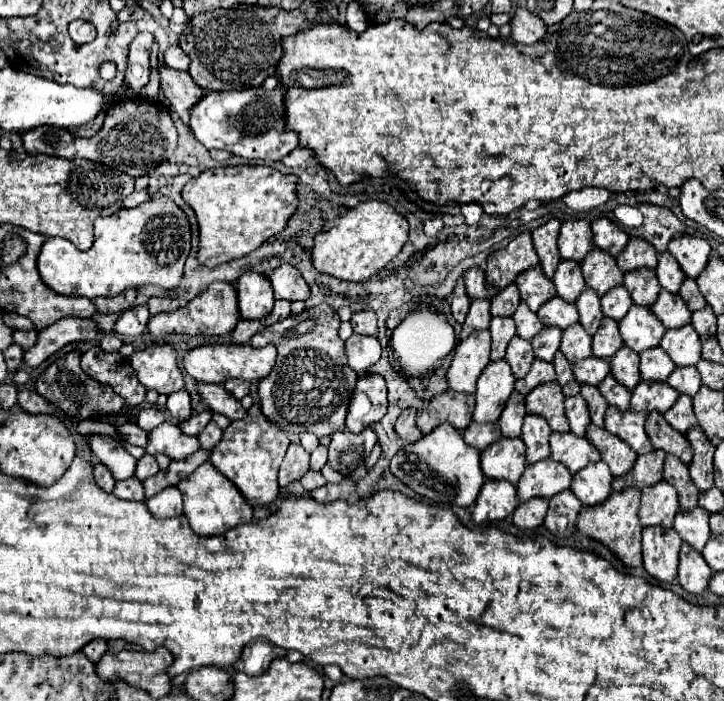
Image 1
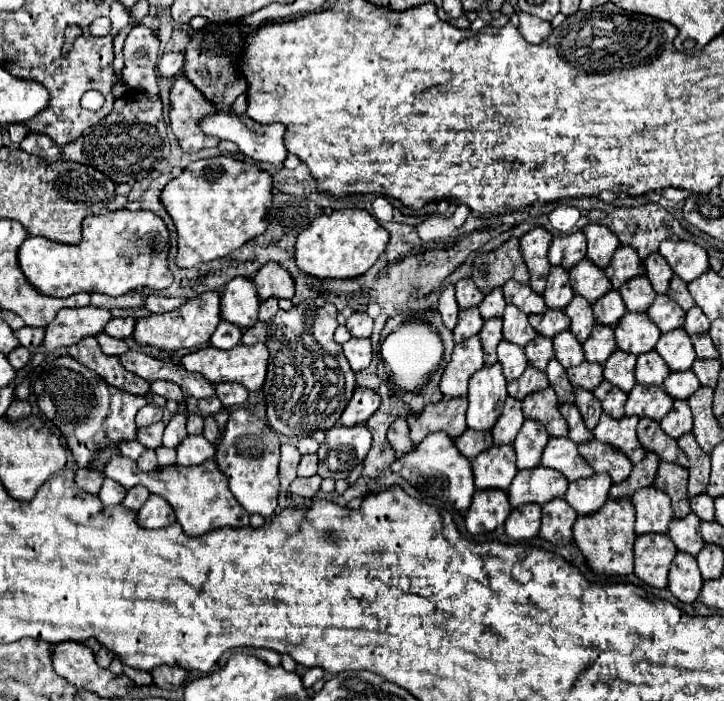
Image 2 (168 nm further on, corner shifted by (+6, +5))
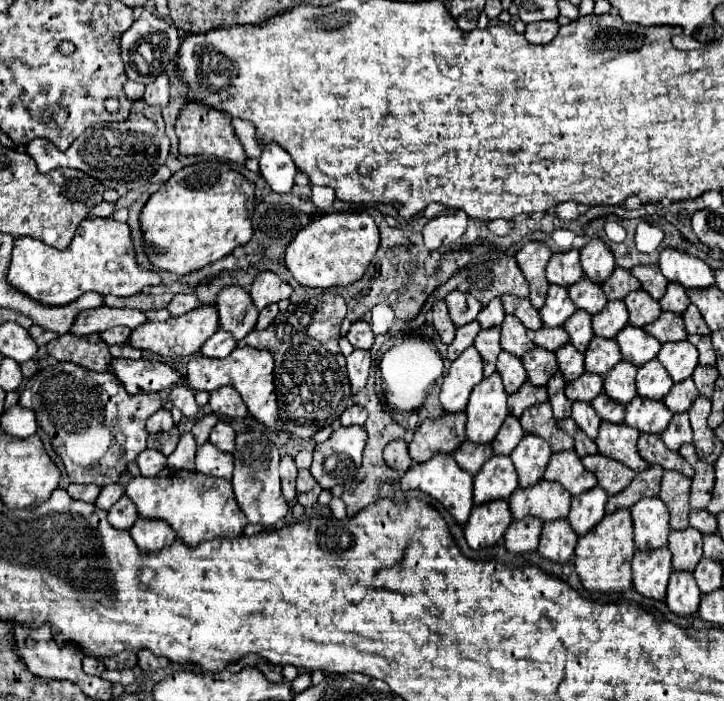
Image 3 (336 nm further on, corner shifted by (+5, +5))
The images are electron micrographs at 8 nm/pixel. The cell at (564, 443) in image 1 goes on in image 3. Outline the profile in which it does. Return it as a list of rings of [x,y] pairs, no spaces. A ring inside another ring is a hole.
[[[574,449],[552,453],[544,479],[558,481],[570,495],[580,495],[596,485],[594,475],[582,467]]]

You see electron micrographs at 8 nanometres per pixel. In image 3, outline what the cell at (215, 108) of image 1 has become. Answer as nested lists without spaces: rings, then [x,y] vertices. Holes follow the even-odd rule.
[[[262,143],[260,173],[276,193],[288,193],[294,185],[294,161],[276,143]]]

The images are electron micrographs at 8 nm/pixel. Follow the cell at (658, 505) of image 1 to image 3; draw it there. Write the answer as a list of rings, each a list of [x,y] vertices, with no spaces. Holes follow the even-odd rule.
[[[658,497],[640,499],[630,511],[638,549],[658,549],[668,543],[670,511],[666,511],[666,505]]]

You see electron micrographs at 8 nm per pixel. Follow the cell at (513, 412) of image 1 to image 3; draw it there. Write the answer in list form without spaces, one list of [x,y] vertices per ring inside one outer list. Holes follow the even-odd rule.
[[[508,415],[506,423],[500,427],[498,435],[492,441],[492,449],[496,455],[510,455],[522,437],[524,437],[524,431],[522,431],[520,419],[514,419],[512,415]]]

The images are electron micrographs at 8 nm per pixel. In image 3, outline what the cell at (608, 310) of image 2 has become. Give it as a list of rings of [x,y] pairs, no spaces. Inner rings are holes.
[[[620,299],[608,301],[606,307],[598,315],[592,317],[594,333],[608,337],[608,339],[614,339],[616,333],[620,329],[624,329],[626,325],[628,325],[628,311],[626,311],[624,301],[620,301]]]

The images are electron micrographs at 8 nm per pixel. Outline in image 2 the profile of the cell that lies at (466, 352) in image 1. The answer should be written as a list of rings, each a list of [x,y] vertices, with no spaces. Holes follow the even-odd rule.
[[[475,335],[465,343],[455,345],[453,357],[447,363],[439,389],[445,397],[467,397],[467,383],[475,371],[483,367],[483,349],[481,341]]]

